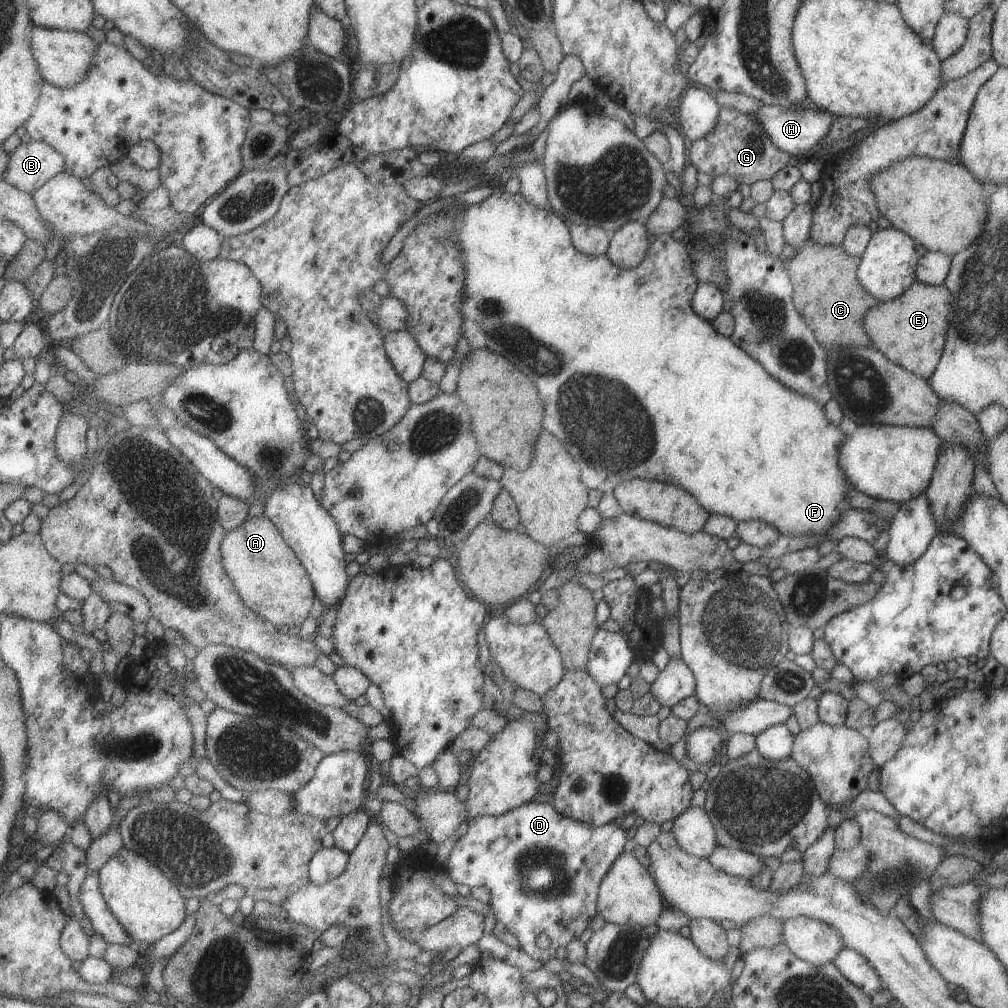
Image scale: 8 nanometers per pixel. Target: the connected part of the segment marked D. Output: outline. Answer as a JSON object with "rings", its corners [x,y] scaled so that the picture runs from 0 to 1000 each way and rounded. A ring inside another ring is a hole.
{"rings":[[[529,795],[502,806],[499,810],[475,810],[464,816],[465,823],[454,832],[449,847],[438,857],[438,862],[447,867],[450,876],[486,881],[489,907],[514,932],[515,940],[531,952],[540,955],[549,952],[553,942],[557,938],[562,941],[573,932],[590,909],[594,875],[618,843],[620,822],[608,814],[593,820],[584,819],[581,815],[557,808],[550,798]],[[537,927],[546,931],[543,941],[533,938],[533,931]]]}

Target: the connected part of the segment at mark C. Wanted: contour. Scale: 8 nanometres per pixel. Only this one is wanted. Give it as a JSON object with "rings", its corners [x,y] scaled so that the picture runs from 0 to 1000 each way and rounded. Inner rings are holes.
{"rings":[[[802,239],[780,264],[785,282],[789,308],[801,317],[802,324],[811,333],[811,339],[819,347],[836,343],[862,341],[856,329],[854,315],[860,308],[873,300],[852,282],[849,268],[853,255],[842,254],[834,243],[816,244]]]}

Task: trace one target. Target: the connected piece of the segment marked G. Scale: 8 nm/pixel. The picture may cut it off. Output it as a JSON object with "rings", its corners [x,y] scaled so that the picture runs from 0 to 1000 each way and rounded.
{"rings":[[[716,106],[711,113],[711,123],[707,125],[707,129],[704,129],[703,133],[699,133],[699,137],[681,142],[681,146],[681,157],[684,157],[684,161],[692,171],[699,171],[705,177],[719,173],[733,183],[743,184],[751,181],[751,179],[764,179],[771,169],[781,164],[784,155],[783,152],[771,149],[771,146],[767,145],[763,135],[759,133],[759,128],[755,127],[755,123],[745,115],[745,112],[735,112],[725,107]]]}

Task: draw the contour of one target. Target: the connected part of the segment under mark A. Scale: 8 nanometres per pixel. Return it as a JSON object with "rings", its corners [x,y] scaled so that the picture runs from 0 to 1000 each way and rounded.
{"rings":[[[264,510],[245,516],[241,522],[233,524],[233,526],[227,526],[221,540],[219,540],[219,546],[222,548],[223,565],[234,578],[235,585],[238,586],[243,599],[250,603],[251,607],[274,621],[285,622],[299,621],[309,611],[307,609],[309,609],[311,597],[315,591],[307,566],[280,530],[278,523]]]}

